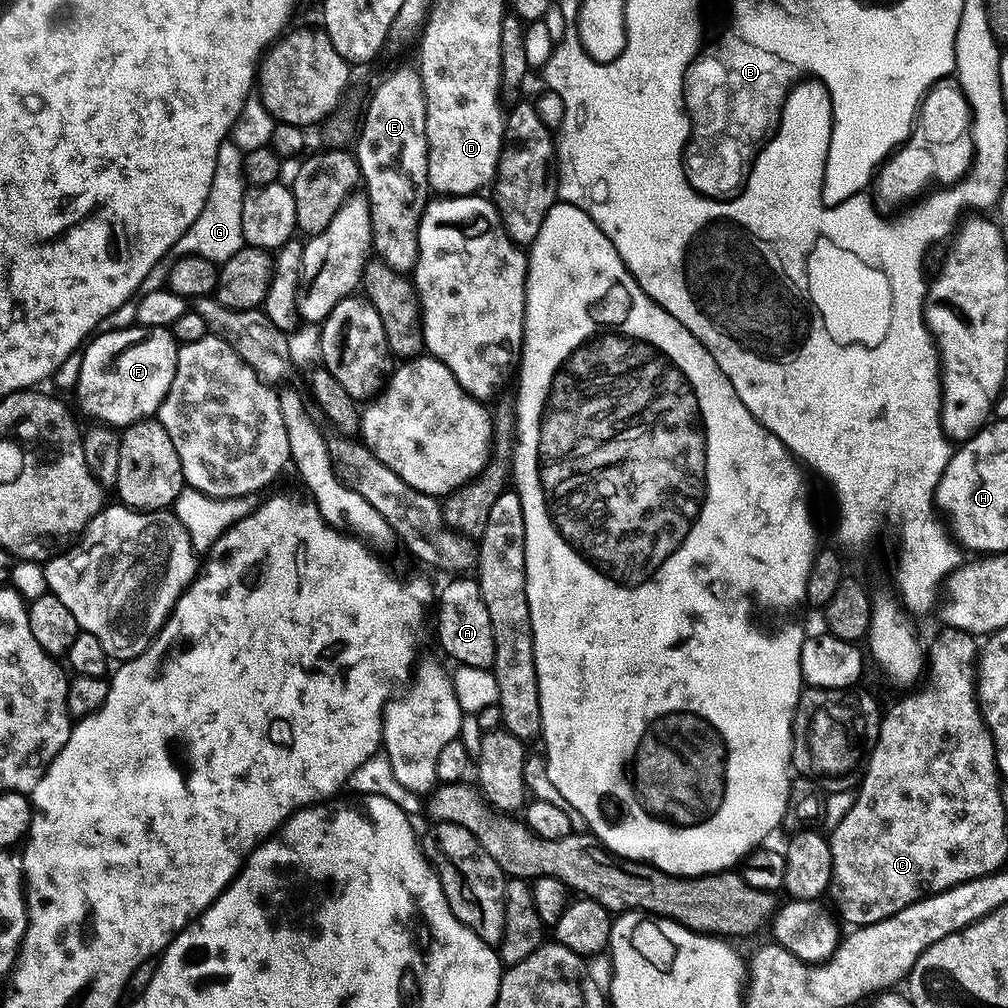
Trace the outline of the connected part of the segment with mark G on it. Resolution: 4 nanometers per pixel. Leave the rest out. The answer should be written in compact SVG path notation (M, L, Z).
M230 138L222 142L215 159L214 178L202 213L191 224L190 229L174 244L173 257L198 255L217 264L224 263L245 247L242 234L242 202L248 189L244 174L245 153Z

